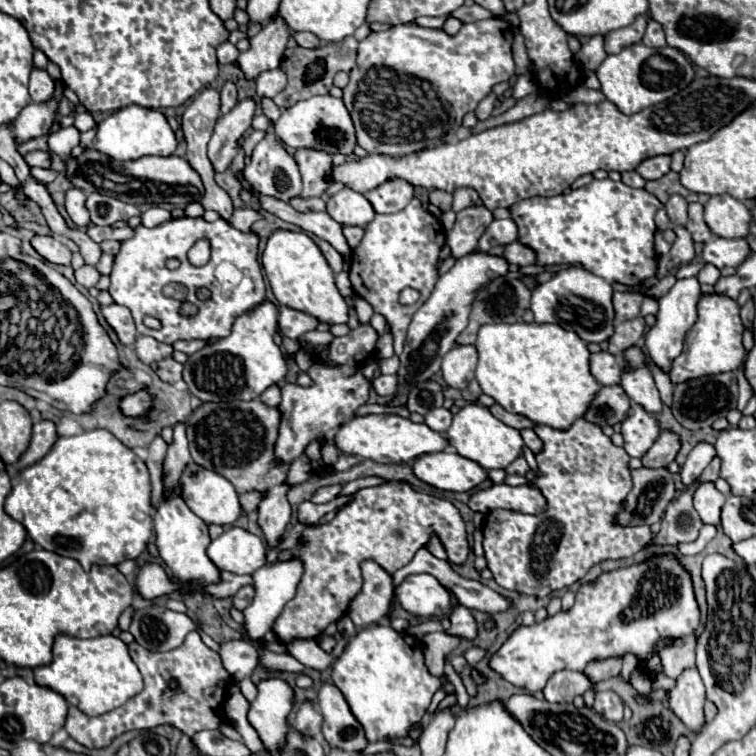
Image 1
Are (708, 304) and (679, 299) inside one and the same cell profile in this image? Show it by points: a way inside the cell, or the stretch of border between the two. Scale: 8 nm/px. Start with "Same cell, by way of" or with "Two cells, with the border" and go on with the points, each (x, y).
Two cells, with the border (668, 374), (672, 371), (673, 361), (683, 353), (687, 333), (697, 322), (697, 303), (702, 295)

